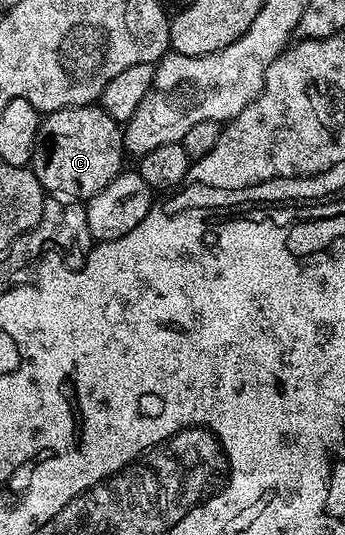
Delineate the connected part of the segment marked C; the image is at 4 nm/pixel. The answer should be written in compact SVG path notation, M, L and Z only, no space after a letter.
M98 104L71 106L43 115L30 169L49 195L63 196L68 200L87 200L102 192L102 188L106 188L110 180L114 180L122 173L125 169L124 158L126 159L126 151L121 123L113 120Z

